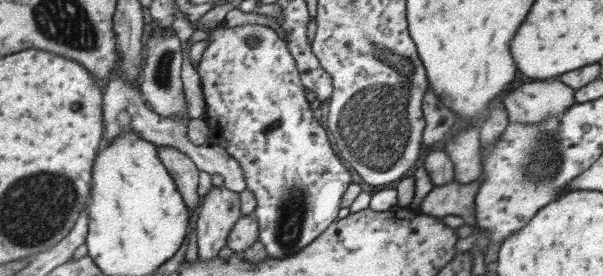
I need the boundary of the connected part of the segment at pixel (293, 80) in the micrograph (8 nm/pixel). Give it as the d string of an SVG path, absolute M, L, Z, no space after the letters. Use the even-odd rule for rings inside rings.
M218 24L211 29L201 59L196 67L196 72L199 75L199 81L201 81L201 92L205 104L205 112L202 114L202 119L208 128L209 143L223 147L223 150L239 163L238 167L244 176L245 189L250 190L255 197L256 205L251 215L256 218L258 224L258 241L265 247L269 257L281 258L296 253L308 242L317 238L324 228L327 228L337 219L337 211L341 207L340 198L349 186L351 178L349 177L349 172L343 167L343 164L341 164L339 158L331 149L325 128L322 128L319 121L313 118L312 110L309 109L309 103L305 99L305 88L299 80L299 74L286 42L279 39L275 32L267 26L246 24L245 26L226 29ZM249 36L256 36L259 43L249 47L247 41L245 41Z

